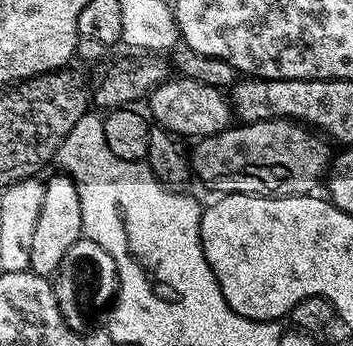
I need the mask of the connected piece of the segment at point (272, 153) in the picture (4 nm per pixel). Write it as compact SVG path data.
M288 119L231 125L225 131L199 138L195 143L198 144L188 151L191 172L206 183L227 183L230 186L227 188L237 189L243 195L309 195L321 179L323 182L332 163L331 144L311 128Z

